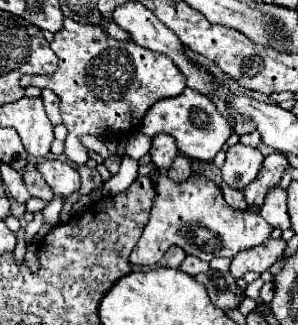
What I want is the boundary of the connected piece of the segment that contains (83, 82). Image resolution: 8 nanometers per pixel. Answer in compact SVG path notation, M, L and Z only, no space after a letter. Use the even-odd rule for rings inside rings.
M65 19L63 29L55 33L51 49L59 57L57 71L53 75L23 75L21 85L23 87L35 85L41 89L51 89L59 97L63 125L69 131L69 135L65 139L65 155L77 167L83 167L89 161L87 147L81 143L81 135L101 135L101 137L125 135L125 137L129 137L139 129L143 115L147 113L147 109L153 103L157 103L159 99L165 99L165 97L175 97L185 89L185 75L177 69L177 65L169 57L157 55L145 47L139 47L133 41L127 41L127 43L115 41L109 35L105 35L105 31L101 31L101 27L81 25L71 19Z

